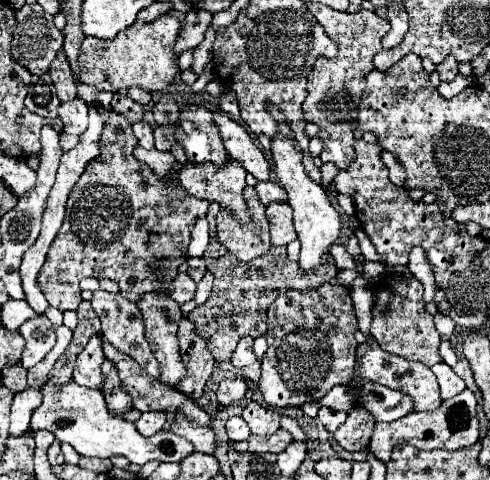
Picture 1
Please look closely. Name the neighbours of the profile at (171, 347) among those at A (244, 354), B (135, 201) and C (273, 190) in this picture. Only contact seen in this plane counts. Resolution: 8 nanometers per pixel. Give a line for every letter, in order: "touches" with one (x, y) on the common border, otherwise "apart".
A: apart
B: touches (146, 294)
C: apart

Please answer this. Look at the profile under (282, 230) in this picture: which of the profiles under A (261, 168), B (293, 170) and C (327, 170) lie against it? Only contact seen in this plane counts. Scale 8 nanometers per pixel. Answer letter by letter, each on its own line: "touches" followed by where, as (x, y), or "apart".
A: apart
B: touches (292, 219)
C: apart

